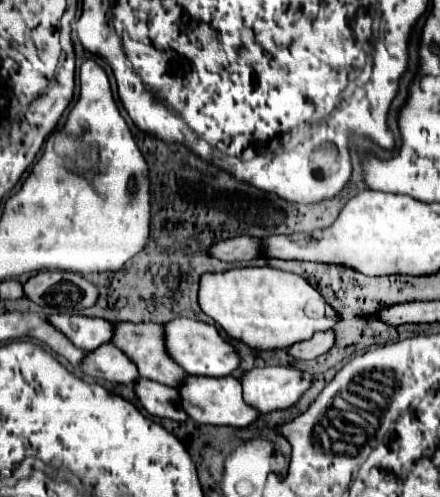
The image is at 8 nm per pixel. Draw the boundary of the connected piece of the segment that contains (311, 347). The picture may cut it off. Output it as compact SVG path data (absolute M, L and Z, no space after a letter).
M333 330L331 332L317 332L311 340L297 342L287 352L295 360L311 360L311 358L317 358L317 356L325 354L333 346L333 342L335 342Z

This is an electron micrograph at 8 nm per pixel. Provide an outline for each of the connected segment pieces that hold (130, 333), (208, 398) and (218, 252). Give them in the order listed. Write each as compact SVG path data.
M111 322L111 326L113 326L111 344L117 346L137 366L141 378L155 380L155 382L161 382L165 386L175 386L175 382L179 382L179 378L183 378L183 370L179 370L179 366L175 366L175 362L171 362L171 358L167 358L167 352L163 352L163 334L161 334L159 324Z
M185 376L177 386L181 404L189 418L199 424L213 424L213 426L249 426L257 420L259 412L243 402L241 396L241 382L233 376L223 378L209 378L209 376Z
M237 236L215 242L207 254L221 262L241 262L241 260L253 260L261 252L261 240L253 236Z

